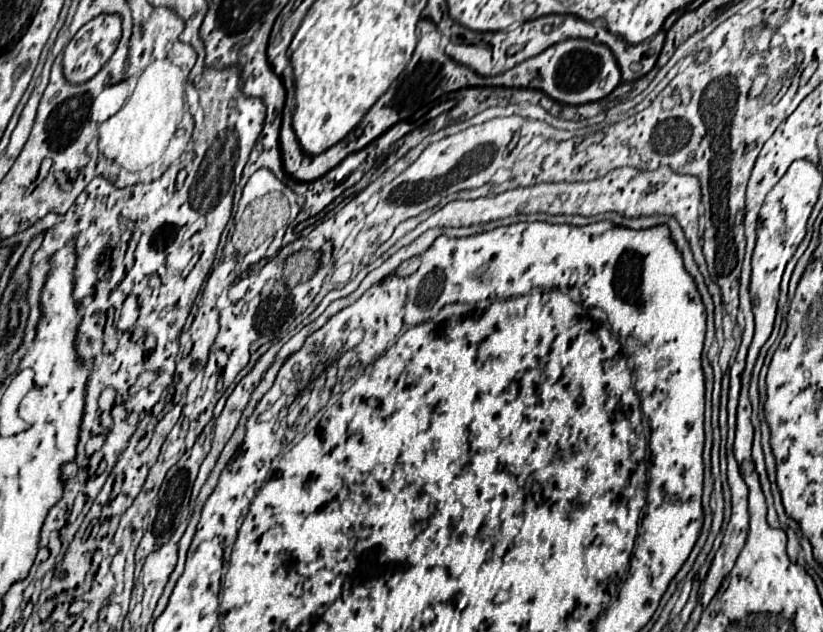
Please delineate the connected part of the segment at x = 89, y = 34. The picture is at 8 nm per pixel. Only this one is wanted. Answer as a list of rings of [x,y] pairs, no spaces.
[[[103,13],[93,17],[75,33],[75,37],[65,47],[65,53],[63,53],[65,77],[71,83],[81,83],[93,77],[105,65],[105,61],[109,61],[109,57],[113,55],[113,49],[117,49],[119,39],[121,39],[121,17],[117,13]]]

